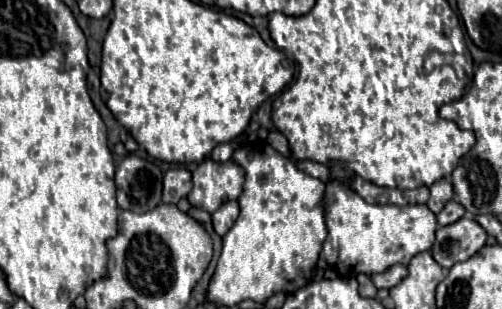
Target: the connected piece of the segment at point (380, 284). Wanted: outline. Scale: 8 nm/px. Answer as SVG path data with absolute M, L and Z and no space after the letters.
M395 264L389 270L381 272L381 274L373 274L371 280L377 288L393 288L397 286L403 278L407 278L407 268L403 264Z

